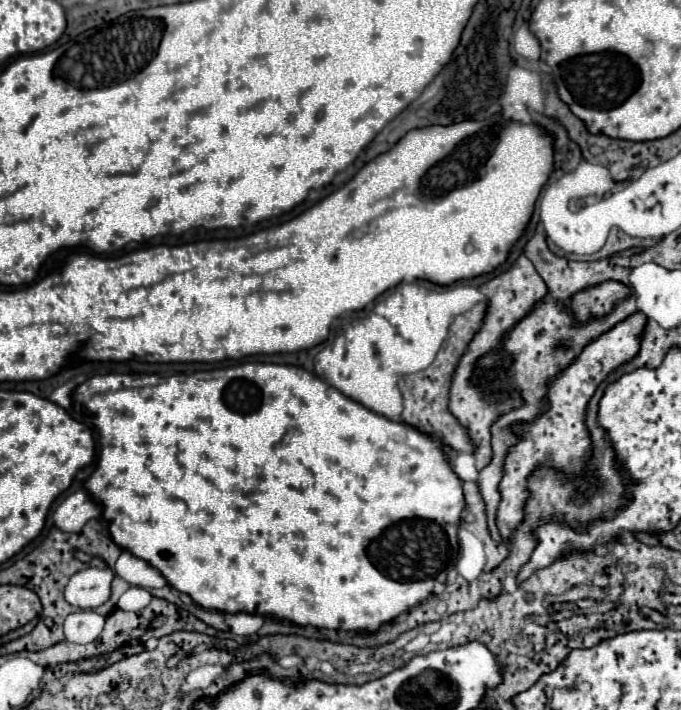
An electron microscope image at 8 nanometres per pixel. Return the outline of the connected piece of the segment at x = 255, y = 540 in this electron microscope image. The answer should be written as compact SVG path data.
M242 363L218 371L166 377L120 373L96 375L74 391L74 411L88 413L100 433L100 461L86 481L86 489L104 507L102 517L110 525L112 539L122 549L156 567L174 589L188 595L204 609L270 615L302 627L314 625L318 629L376 633L384 623L394 621L398 615L408 613L418 603L430 599L434 595L434 583L446 583L448 571L456 565L460 551L458 529L466 501L462 481L450 467L442 441L408 423L396 423L366 409L302 367Z

